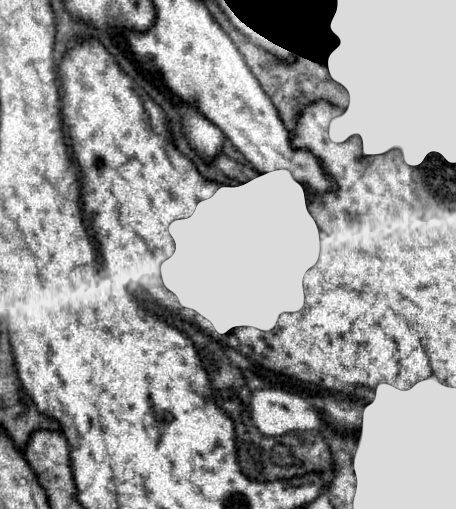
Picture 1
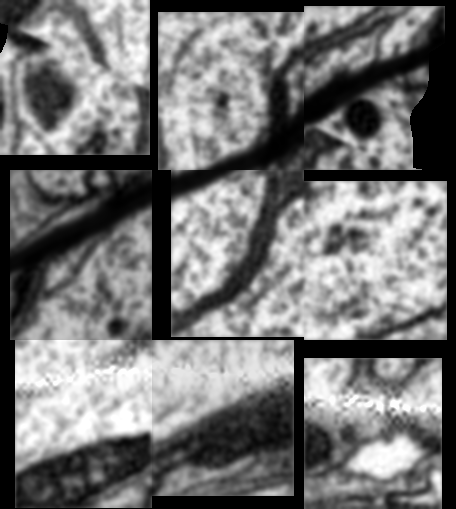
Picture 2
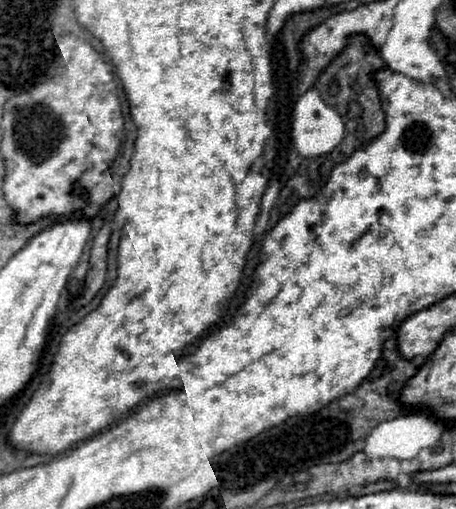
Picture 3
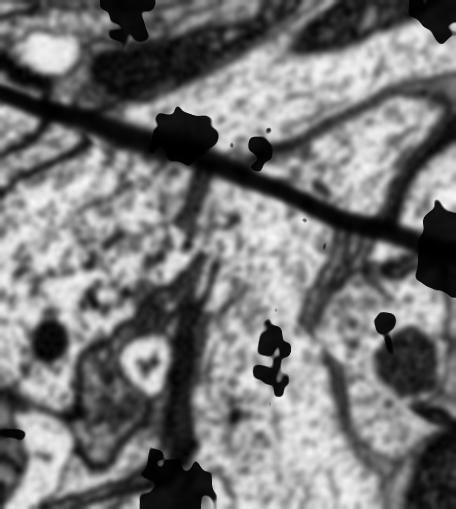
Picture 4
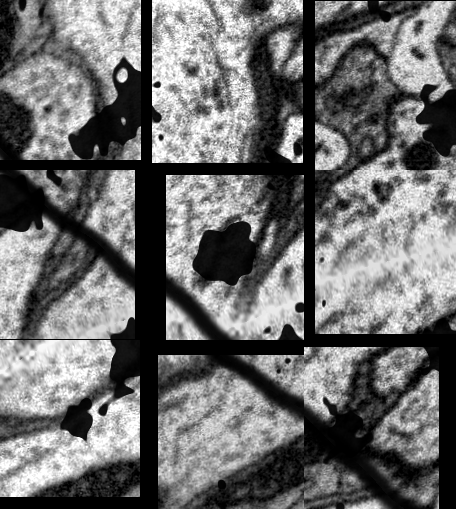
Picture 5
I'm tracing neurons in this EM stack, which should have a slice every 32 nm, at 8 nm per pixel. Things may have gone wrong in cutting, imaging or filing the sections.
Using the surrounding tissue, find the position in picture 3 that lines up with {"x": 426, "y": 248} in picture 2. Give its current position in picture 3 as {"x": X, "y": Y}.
{"x": 443, "y": 235}

